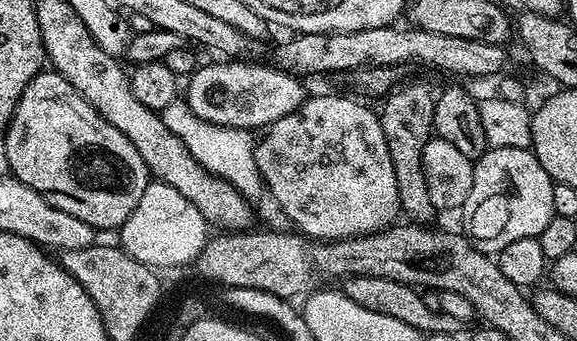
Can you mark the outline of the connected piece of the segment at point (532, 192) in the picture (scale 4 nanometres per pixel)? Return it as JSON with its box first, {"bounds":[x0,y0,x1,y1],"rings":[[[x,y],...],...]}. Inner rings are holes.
{"bounds":[461,147,556,256],"rings":[[[492,147],[474,160],[474,169],[473,187],[463,203],[461,214],[471,246],[486,255],[494,256],[505,249],[505,245],[521,241],[521,237],[538,237],[541,229],[545,229],[556,215],[553,209],[555,183],[549,173],[541,169],[541,161],[537,161],[534,151],[525,147]]]}

